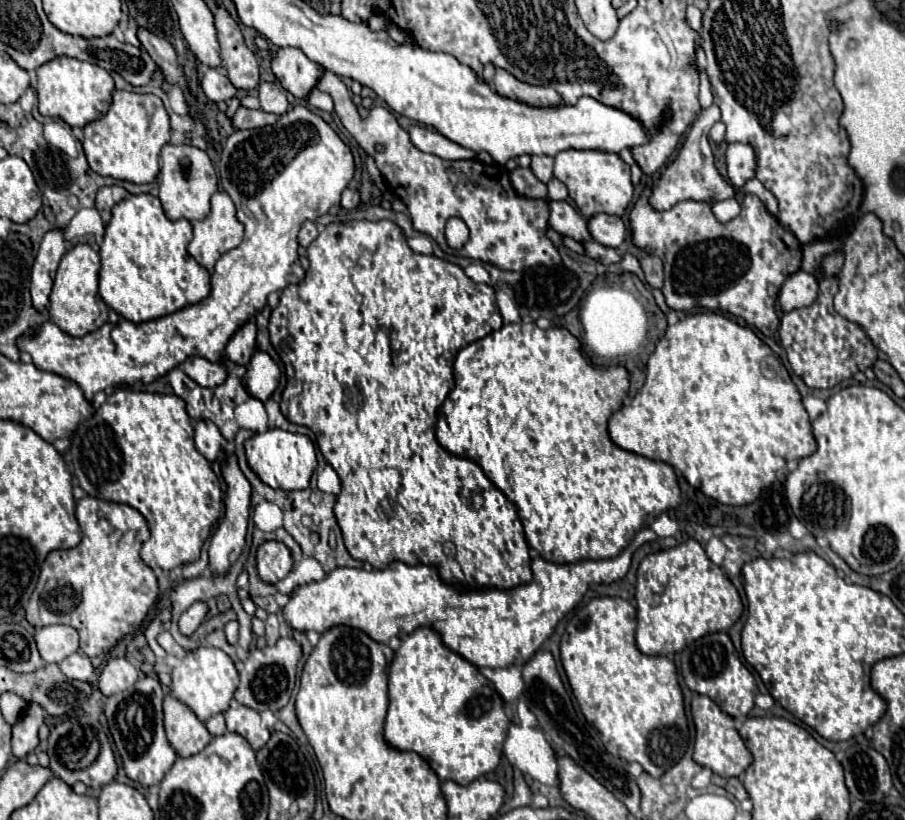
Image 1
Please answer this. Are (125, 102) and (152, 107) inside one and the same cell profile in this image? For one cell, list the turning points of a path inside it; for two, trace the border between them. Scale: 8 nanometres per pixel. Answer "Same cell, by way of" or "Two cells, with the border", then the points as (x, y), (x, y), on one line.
Same cell, by way of (147, 101)

